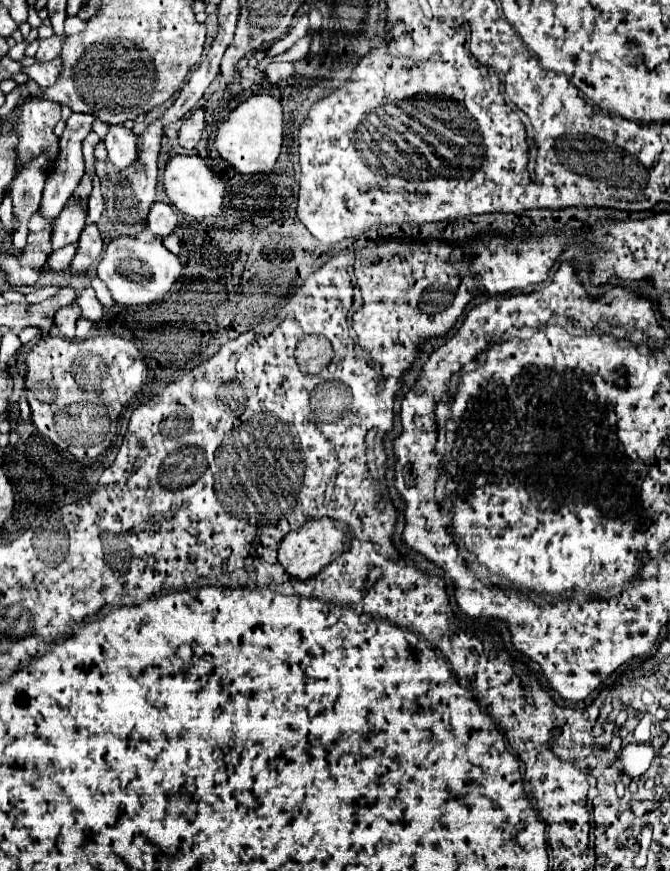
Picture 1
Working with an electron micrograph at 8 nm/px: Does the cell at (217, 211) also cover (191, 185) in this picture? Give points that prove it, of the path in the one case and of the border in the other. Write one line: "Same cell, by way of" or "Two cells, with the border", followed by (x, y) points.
Same cell, by way of (202, 201)

